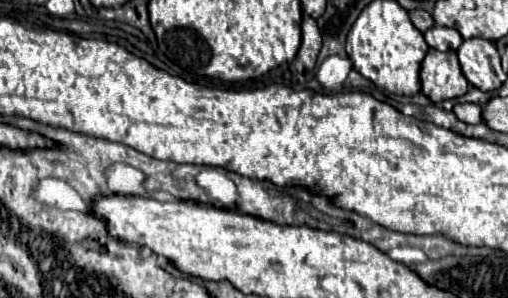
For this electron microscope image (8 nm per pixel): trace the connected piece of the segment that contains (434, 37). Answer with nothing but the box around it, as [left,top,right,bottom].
[423,26,463,52]

